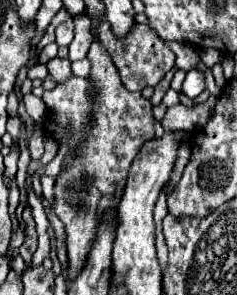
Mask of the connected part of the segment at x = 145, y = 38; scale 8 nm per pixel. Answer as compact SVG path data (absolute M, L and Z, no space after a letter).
M107 20L101 22L101 28L97 32L97 38L101 42L101 46L111 54L121 82L127 90L143 90L145 86L155 86L175 64L175 54L161 42L161 38L155 34L155 30L151 30L147 24L133 24L131 30L119 38L117 34L113 34L111 26Z

